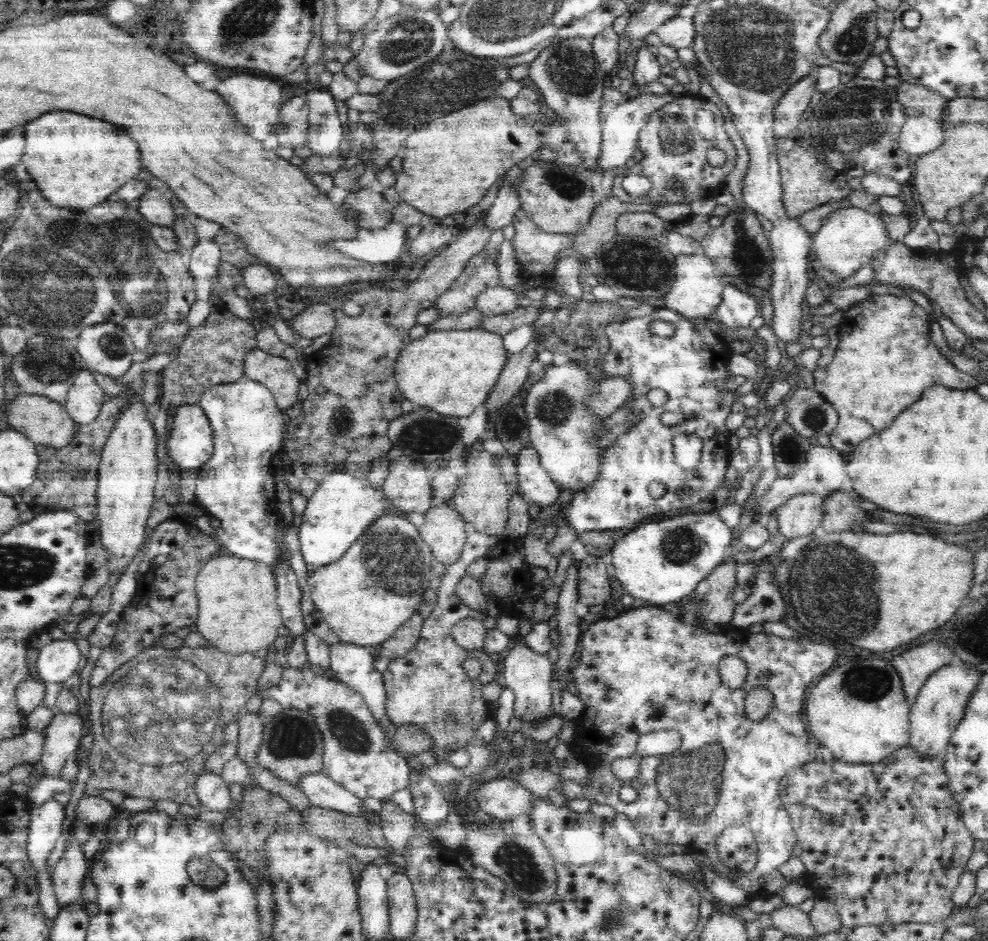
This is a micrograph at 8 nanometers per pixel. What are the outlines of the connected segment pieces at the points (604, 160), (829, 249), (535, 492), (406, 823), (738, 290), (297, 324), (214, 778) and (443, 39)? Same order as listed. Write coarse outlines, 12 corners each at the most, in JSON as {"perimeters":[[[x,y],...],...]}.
{"perimeters":[[[681,96],[603,100],[598,170],[630,165],[639,132]],[[840,206],[813,234],[816,267],[840,278],[889,243],[879,215]],[[532,446],[518,454],[520,496],[540,508],[562,494]],[[393,801],[379,813],[388,848],[402,855],[418,823]],[[725,280],[714,312],[730,330],[749,327],[754,297]],[[304,306],[291,328],[306,338],[331,334],[333,306]],[[202,772],[195,791],[203,809],[228,814],[230,789],[220,774]],[[439,10],[378,22],[360,70],[391,81],[452,47]]]}

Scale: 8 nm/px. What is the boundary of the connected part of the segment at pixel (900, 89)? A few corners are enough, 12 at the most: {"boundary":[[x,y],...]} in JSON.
{"boundary":[[906,81],[897,100],[910,116],[940,120],[950,102],[930,88]]}

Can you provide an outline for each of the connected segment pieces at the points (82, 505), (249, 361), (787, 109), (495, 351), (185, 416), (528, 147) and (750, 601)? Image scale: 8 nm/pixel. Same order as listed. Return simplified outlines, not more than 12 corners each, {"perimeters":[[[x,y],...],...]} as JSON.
{"perimeters":[[[129,393],[106,401],[64,448],[36,445],[36,480],[22,490],[40,512],[70,508],[96,521],[99,465]],[[259,348],[244,358],[244,374],[261,382],[283,412],[302,382],[291,362]],[[816,74],[798,80],[774,110],[773,137],[797,128],[816,91]],[[428,331],[394,364],[406,400],[470,416],[508,360],[502,335]],[[199,404],[178,406],[166,442],[169,461],[202,468],[214,432]],[[506,98],[404,142],[400,200],[442,218],[547,144]],[[758,566],[749,596],[735,608],[732,630],[784,622],[774,567]]]}

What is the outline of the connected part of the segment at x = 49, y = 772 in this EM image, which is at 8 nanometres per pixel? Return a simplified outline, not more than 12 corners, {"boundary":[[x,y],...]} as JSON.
{"boundary":[[56,711],[36,763],[58,778],[82,736],[82,714]]}

